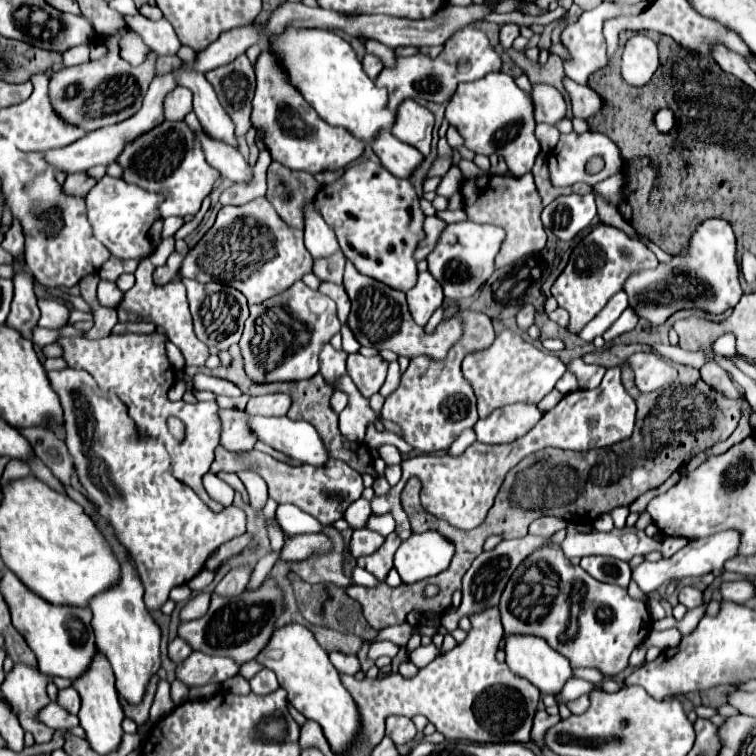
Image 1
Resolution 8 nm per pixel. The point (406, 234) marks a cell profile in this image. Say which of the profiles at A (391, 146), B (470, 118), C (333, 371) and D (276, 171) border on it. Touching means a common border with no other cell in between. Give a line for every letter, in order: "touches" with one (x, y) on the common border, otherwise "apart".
A: touches (392, 171)
B: apart
C: apart
D: touches (316, 193)

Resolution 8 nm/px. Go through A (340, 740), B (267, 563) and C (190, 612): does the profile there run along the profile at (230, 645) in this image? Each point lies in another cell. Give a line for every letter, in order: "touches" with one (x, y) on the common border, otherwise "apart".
A: touches (267, 644)
B: touches (257, 586)
C: touches (202, 615)

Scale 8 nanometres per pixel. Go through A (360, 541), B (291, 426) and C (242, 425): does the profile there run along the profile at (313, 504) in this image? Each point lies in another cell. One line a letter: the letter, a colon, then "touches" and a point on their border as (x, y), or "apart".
A: apart
B: touches (315, 466)
C: touches (235, 453)

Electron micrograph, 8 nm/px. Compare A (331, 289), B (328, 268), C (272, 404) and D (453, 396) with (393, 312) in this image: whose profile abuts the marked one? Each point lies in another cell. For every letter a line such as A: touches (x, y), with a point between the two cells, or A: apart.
A: touches (349, 301)
B: touches (344, 271)
C: apart
D: touches (453, 344)

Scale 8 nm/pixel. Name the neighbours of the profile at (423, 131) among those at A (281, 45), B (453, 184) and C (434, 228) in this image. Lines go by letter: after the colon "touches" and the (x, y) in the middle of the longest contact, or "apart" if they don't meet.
A: touches (395, 120)
B: apart
C: apart

